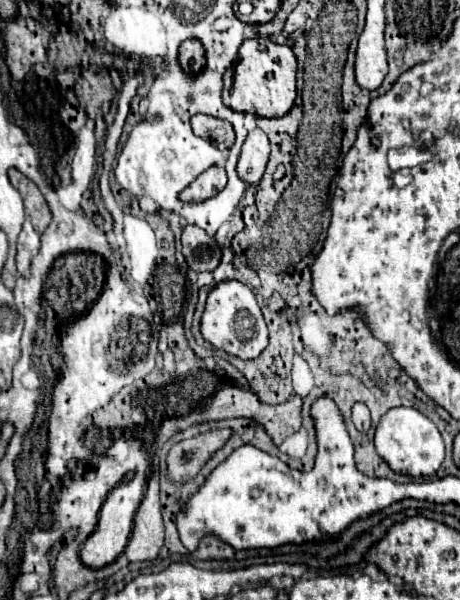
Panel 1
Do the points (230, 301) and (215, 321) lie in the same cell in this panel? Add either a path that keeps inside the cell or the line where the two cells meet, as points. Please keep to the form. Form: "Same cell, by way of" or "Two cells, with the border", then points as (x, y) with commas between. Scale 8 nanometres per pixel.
Same cell, by way of (227, 313)

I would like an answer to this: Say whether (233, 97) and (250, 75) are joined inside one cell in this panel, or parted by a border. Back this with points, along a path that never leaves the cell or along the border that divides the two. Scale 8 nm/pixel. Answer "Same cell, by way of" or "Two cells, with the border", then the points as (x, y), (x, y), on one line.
Same cell, by way of (240, 84)

